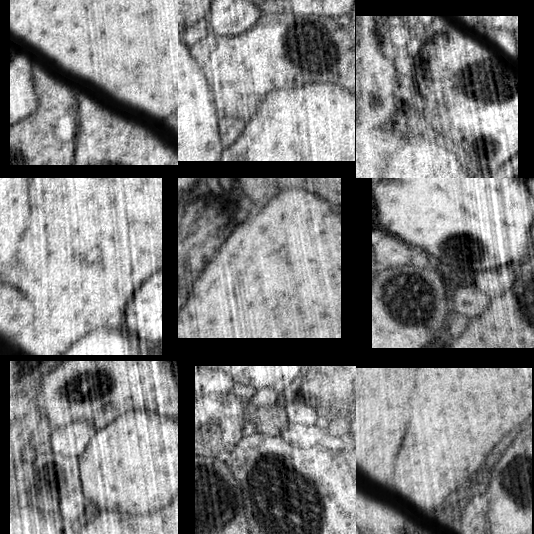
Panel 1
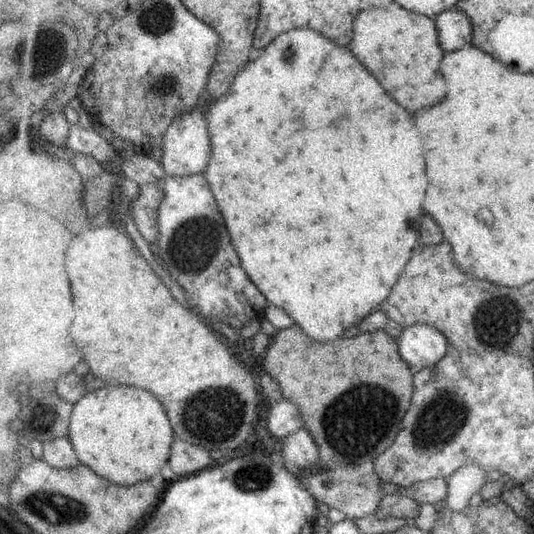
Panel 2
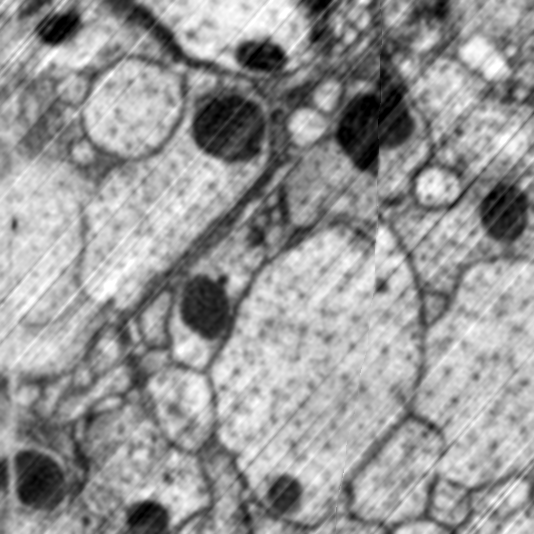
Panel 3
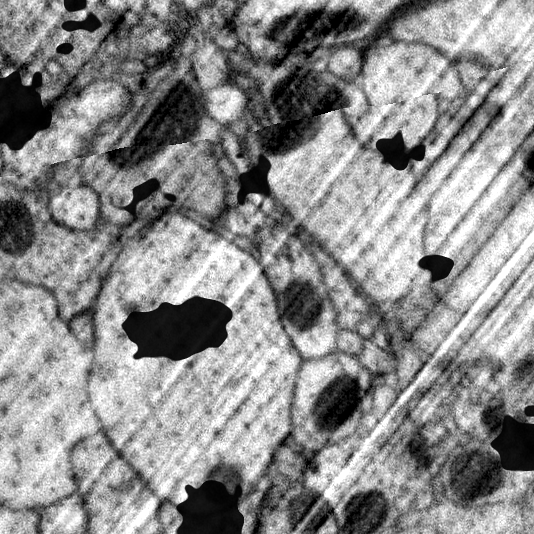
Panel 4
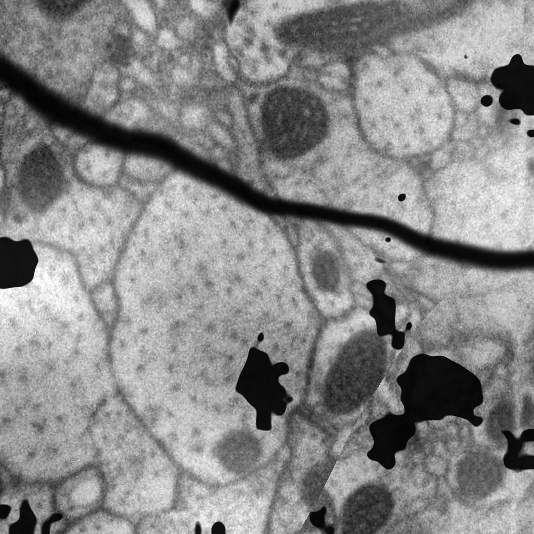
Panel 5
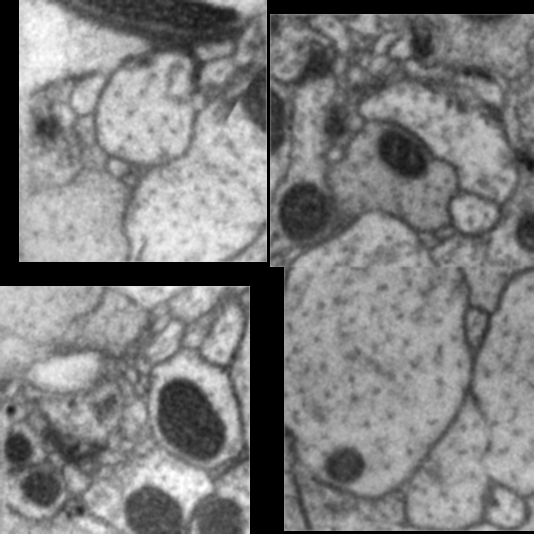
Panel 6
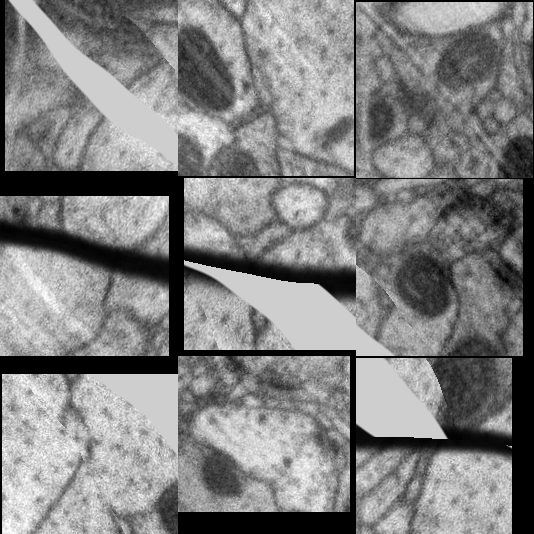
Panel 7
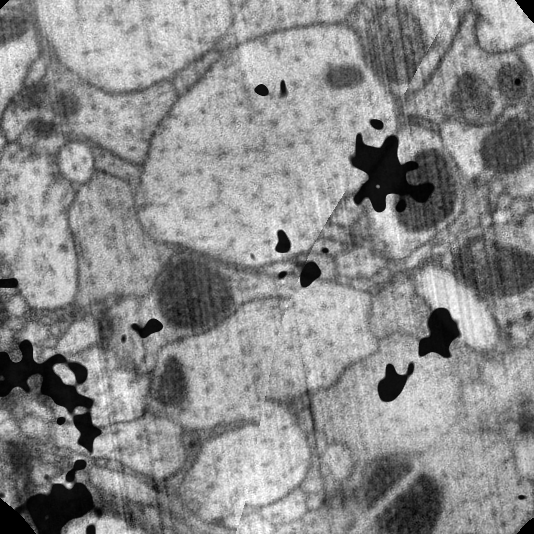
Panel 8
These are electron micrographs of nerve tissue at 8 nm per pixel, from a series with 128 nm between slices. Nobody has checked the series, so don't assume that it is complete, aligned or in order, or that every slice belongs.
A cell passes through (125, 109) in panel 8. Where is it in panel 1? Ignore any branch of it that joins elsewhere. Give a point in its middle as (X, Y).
(279, 51)

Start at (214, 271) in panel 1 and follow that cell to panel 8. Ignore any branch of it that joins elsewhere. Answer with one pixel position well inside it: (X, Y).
(280, 136)

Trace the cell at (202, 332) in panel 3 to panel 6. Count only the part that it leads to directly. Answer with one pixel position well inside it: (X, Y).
(220, 347)

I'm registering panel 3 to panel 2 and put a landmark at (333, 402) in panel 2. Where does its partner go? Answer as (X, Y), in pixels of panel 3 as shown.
(344, 153)

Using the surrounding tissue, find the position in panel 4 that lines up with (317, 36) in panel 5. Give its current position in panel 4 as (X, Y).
(327, 25)

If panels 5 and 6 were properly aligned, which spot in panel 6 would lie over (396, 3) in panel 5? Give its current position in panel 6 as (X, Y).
(151, 3)

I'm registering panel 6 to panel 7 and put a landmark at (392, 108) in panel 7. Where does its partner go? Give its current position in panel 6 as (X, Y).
(29, 454)

